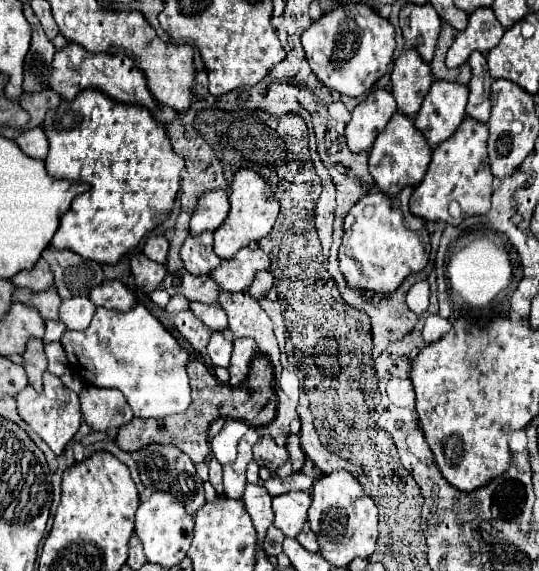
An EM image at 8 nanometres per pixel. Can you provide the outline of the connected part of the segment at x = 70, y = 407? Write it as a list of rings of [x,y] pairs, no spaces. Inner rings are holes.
[[[49,371],[43,373],[43,391],[37,393],[33,387],[25,387],[17,395],[17,409],[23,421],[51,447],[55,455],[61,455],[65,445],[73,439],[81,425],[81,409],[79,409],[79,397],[71,389],[67,389],[61,379]]]

